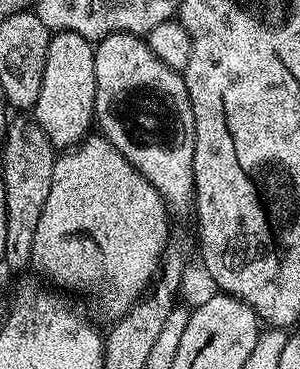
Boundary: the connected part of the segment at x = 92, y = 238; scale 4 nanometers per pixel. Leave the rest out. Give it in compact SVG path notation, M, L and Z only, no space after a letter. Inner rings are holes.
M86 136L84 141L57 158L51 175L51 192L47 195L39 228L35 230L32 264L38 265L42 275L54 281L58 290L82 289L85 293L94 293L98 303L110 313L110 318L116 319L153 284L171 237L168 216L165 200L159 191L155 191L144 175L119 155L106 137Z

